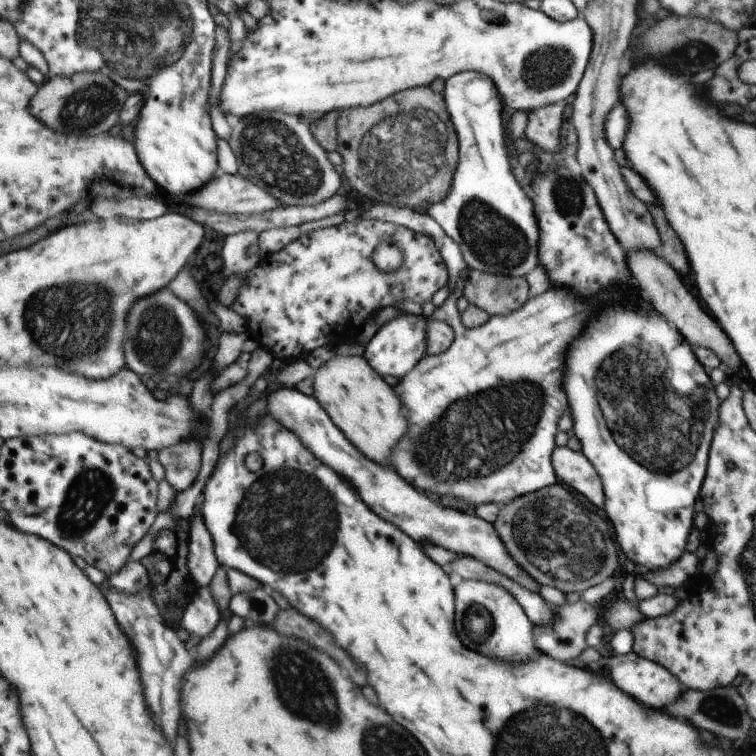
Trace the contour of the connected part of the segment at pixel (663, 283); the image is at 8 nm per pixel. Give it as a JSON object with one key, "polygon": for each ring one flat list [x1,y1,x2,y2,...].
{"polygon":[[646,249,631,250,627,254,627,268,631,270,633,274,633,280,637,282,639,290,641,290,641,296,649,298,651,300,651,306,661,314,665,316,665,320,669,324,673,324,675,328,681,333,689,346,700,346,709,350,712,350,722,364,725,364,727,368,731,370,737,370,741,366,739,362,739,356,735,354,731,342,727,340,727,336,717,328,717,324,701,310,701,306,697,304,697,300,685,290,683,282,677,278,677,274,661,260,661,257,657,258,655,254]]}

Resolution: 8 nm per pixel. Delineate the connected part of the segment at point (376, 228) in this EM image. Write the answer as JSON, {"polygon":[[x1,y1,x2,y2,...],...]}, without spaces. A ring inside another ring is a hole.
{"polygon":[[374,219,343,221,338,226,318,228,302,234,279,252,262,257,253,270,245,272,233,311,246,318,259,346,269,350,273,358,284,363,303,360,318,346,341,342,348,325,359,328,365,323,366,317,379,313,385,306,396,308,396,302,403,299,417,304,430,300,431,295,445,286,448,280,446,266,441,260,435,243,428,236],[381,241,389,241,401,253,401,264,386,274,376,269,372,256,374,248]]}

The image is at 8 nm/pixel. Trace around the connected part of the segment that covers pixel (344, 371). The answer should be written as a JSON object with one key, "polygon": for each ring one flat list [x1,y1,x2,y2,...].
{"polygon":[[334,355,313,370,312,397,319,402,331,422,355,444,355,448,377,464,387,464,389,450,403,436,407,424,399,412,399,400,363,356]]}

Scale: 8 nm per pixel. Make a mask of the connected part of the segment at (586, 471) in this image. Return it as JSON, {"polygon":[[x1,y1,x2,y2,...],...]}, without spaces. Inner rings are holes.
{"polygon":[[567,447,555,448,552,457,554,469,561,484,566,484,572,491,579,492,597,508,603,506,601,482,591,463,578,452]]}

